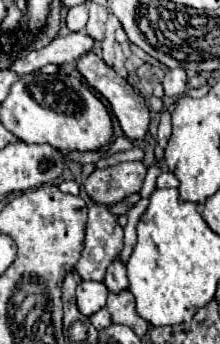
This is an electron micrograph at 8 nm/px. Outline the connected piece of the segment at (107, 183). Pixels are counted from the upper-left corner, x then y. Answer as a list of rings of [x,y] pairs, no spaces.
[[[121,162],[105,170],[95,170],[85,182],[85,192],[95,204],[113,206],[135,194],[143,186],[147,166],[143,162]]]

